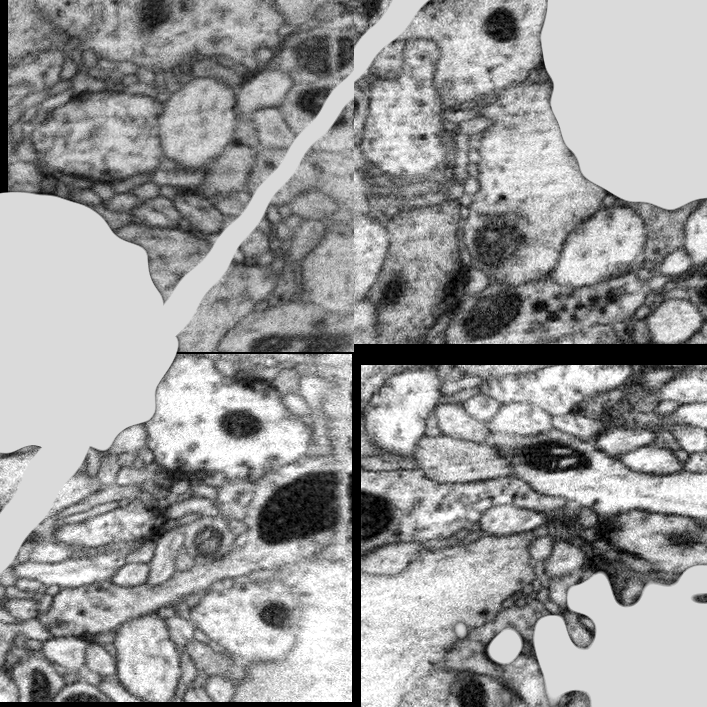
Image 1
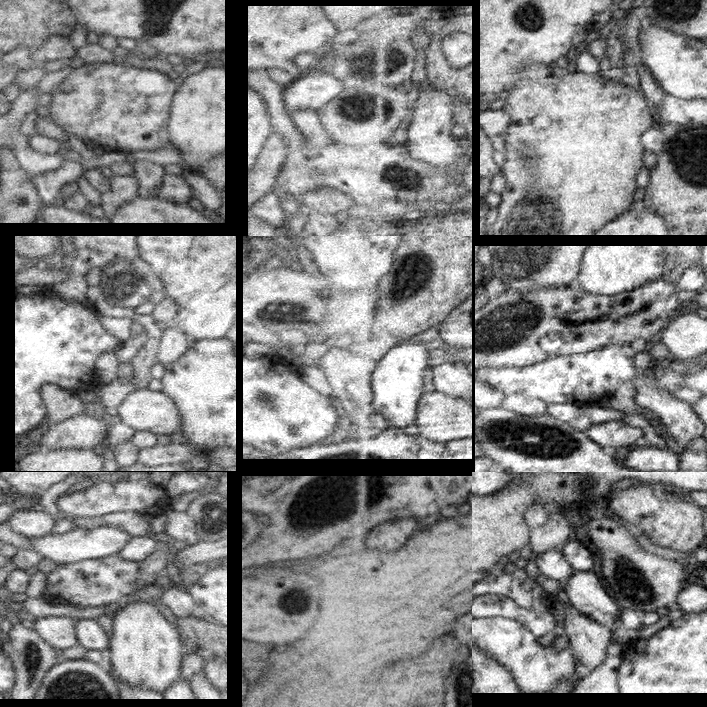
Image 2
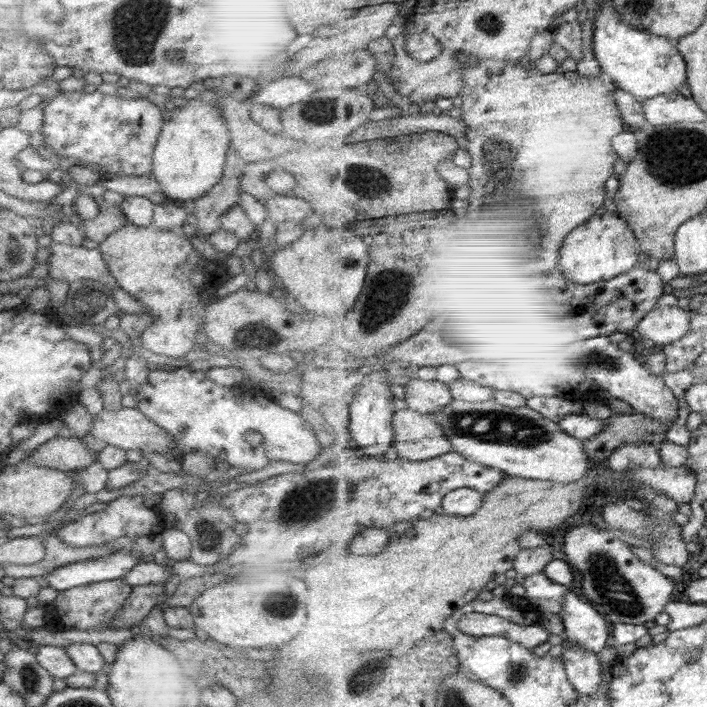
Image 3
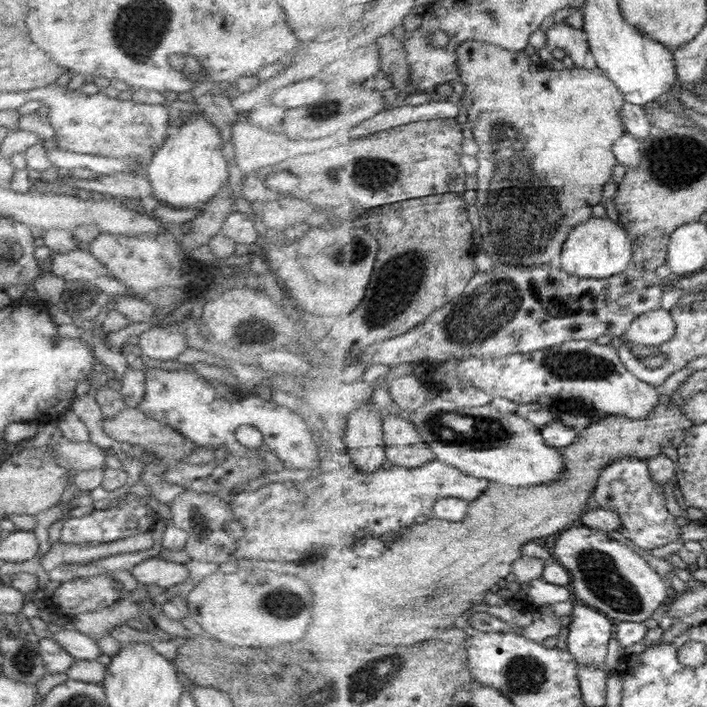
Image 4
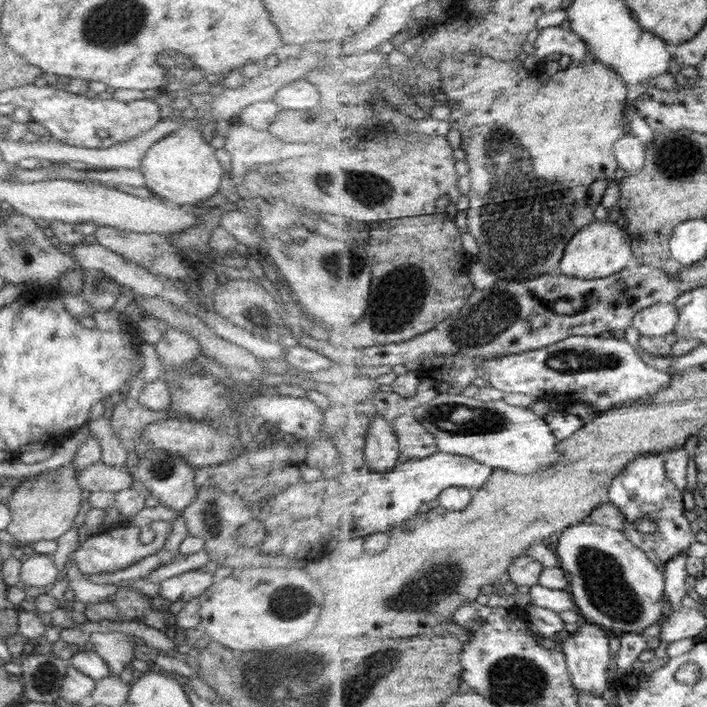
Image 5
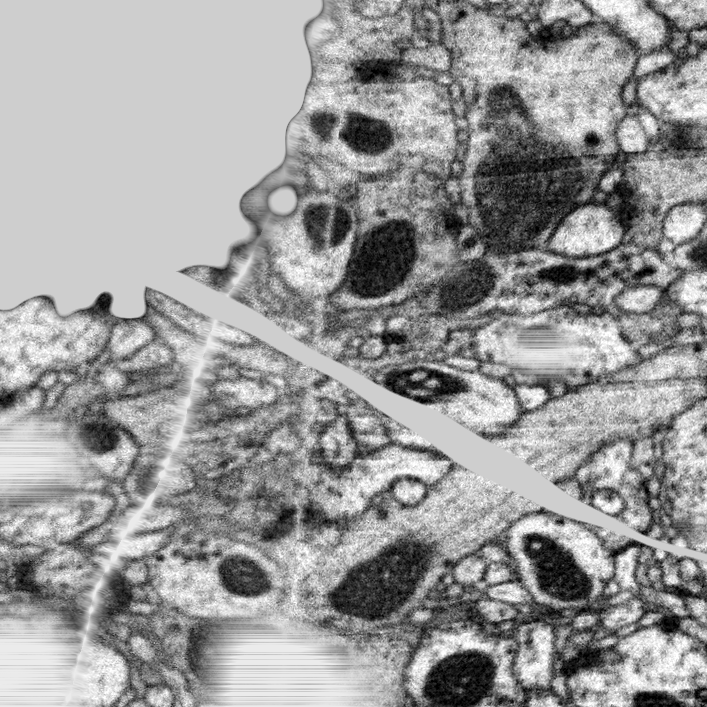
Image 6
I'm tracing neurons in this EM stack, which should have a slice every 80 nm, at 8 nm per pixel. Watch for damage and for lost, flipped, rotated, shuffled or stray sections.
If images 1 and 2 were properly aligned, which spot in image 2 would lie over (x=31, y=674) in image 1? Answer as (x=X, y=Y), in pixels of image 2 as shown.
(x=26, y=649)

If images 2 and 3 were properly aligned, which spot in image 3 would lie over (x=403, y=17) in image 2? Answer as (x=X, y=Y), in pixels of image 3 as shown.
(x=361, y=19)

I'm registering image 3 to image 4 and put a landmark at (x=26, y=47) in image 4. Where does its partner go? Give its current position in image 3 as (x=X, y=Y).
(x=16, y=48)

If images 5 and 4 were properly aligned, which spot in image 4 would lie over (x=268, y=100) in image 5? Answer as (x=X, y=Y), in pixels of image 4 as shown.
(x=277, y=100)

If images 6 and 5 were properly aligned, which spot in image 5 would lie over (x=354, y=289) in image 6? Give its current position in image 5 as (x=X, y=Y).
(x=378, y=325)

